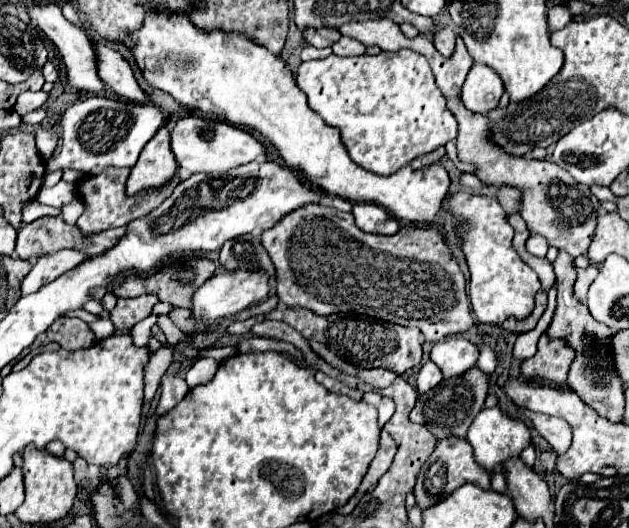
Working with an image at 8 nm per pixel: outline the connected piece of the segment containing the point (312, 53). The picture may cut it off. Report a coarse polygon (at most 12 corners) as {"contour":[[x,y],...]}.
{"contour":[[311,45],[303,48],[302,61],[323,59],[332,54],[332,48],[317,49]]}

